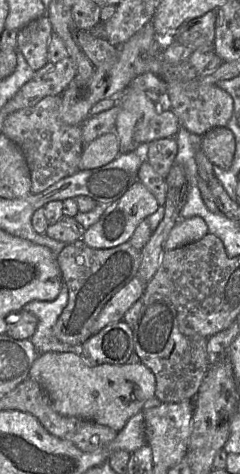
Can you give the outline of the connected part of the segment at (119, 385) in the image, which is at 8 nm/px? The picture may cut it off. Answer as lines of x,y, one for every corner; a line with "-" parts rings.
78,351
39,354
28,377
47,392
59,414
91,420
116,431
120,431
131,416
142,411
147,400
155,397
155,376
144,364
127,362
90,366

